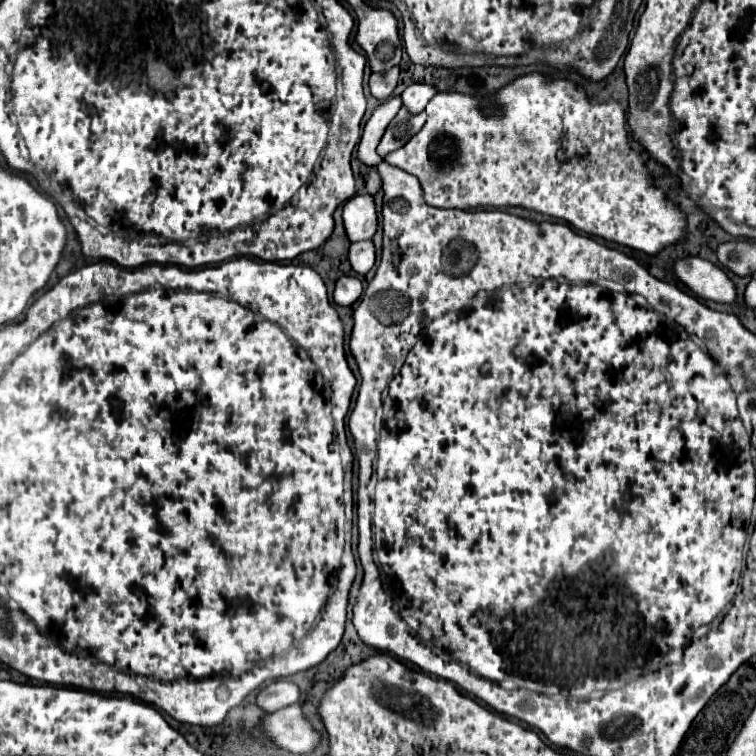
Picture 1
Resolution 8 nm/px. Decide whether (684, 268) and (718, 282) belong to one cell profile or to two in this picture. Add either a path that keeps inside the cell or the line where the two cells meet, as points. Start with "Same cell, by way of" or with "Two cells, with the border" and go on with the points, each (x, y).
Same cell, by way of (698, 281)

